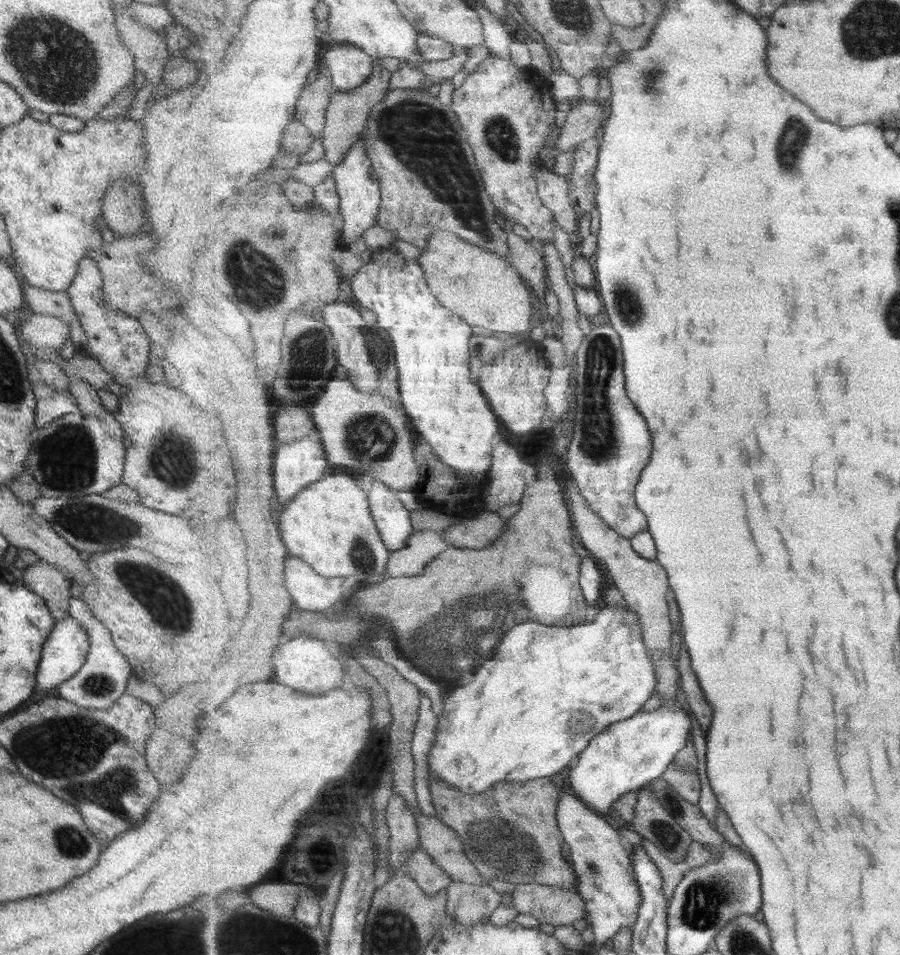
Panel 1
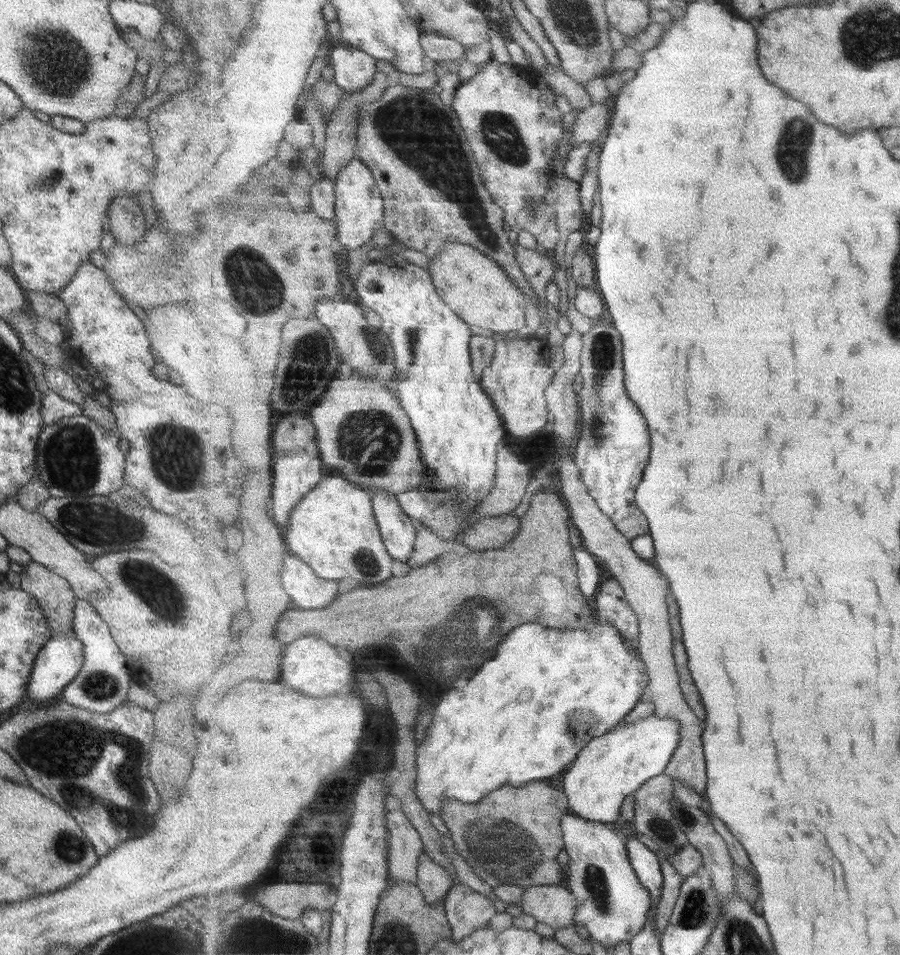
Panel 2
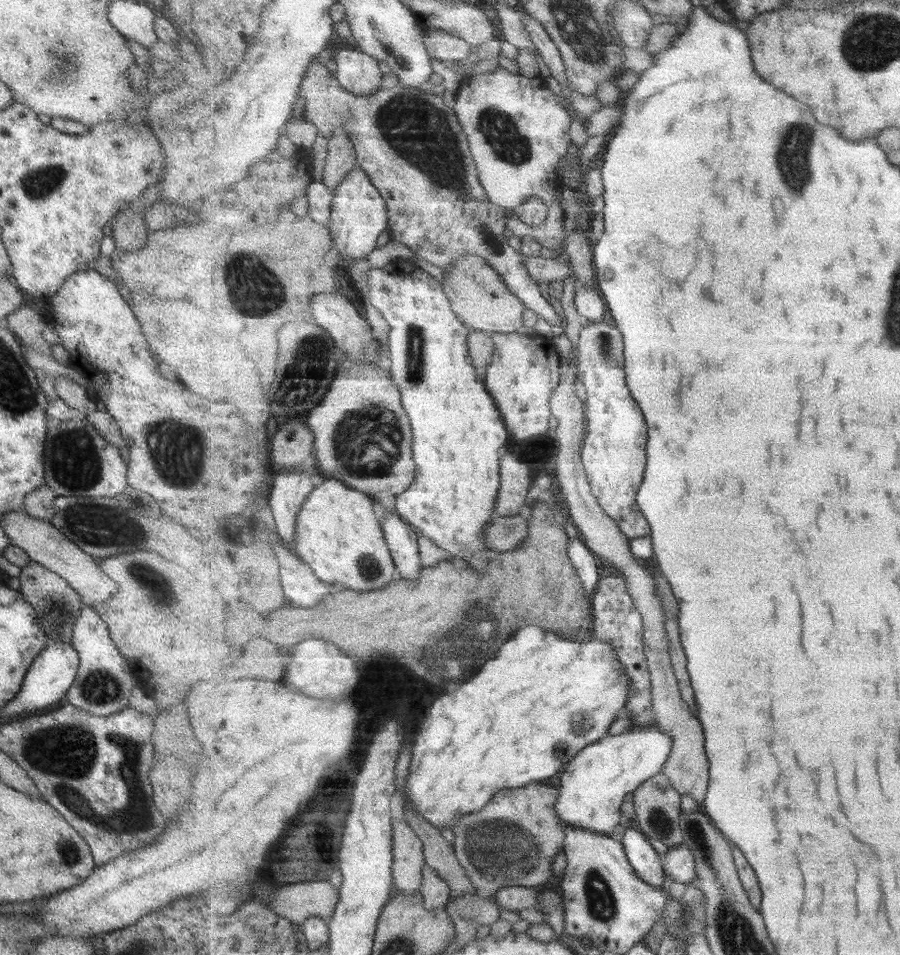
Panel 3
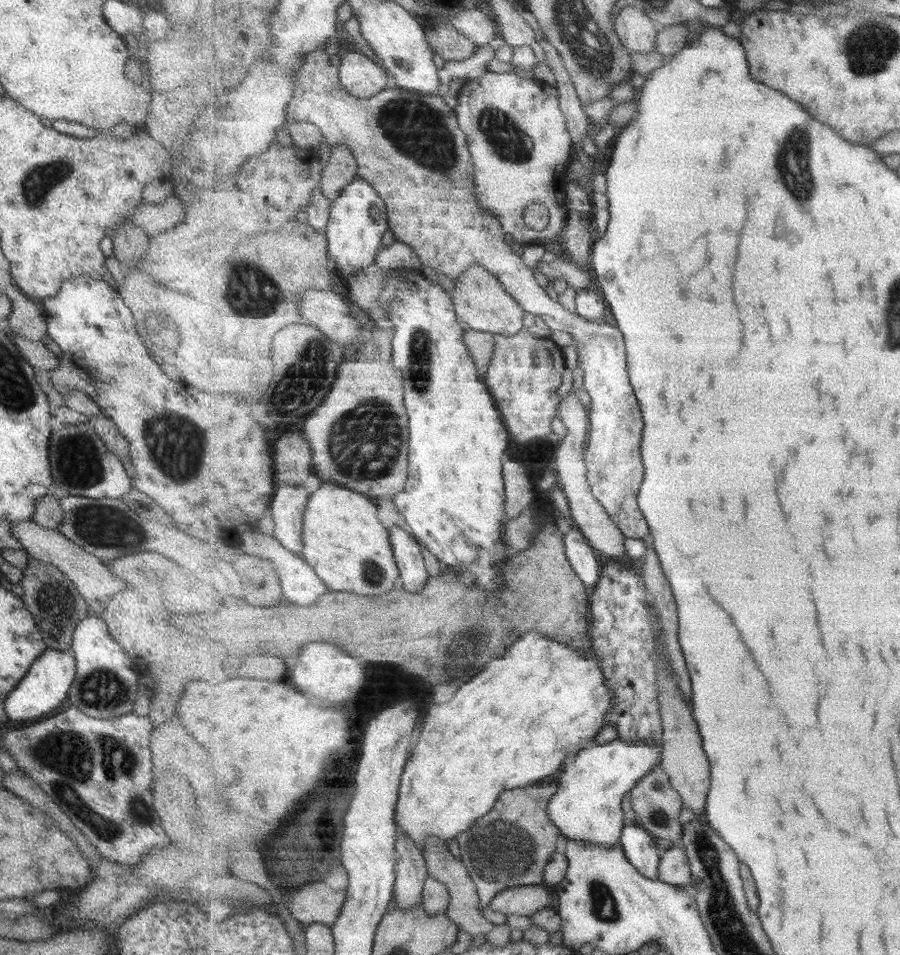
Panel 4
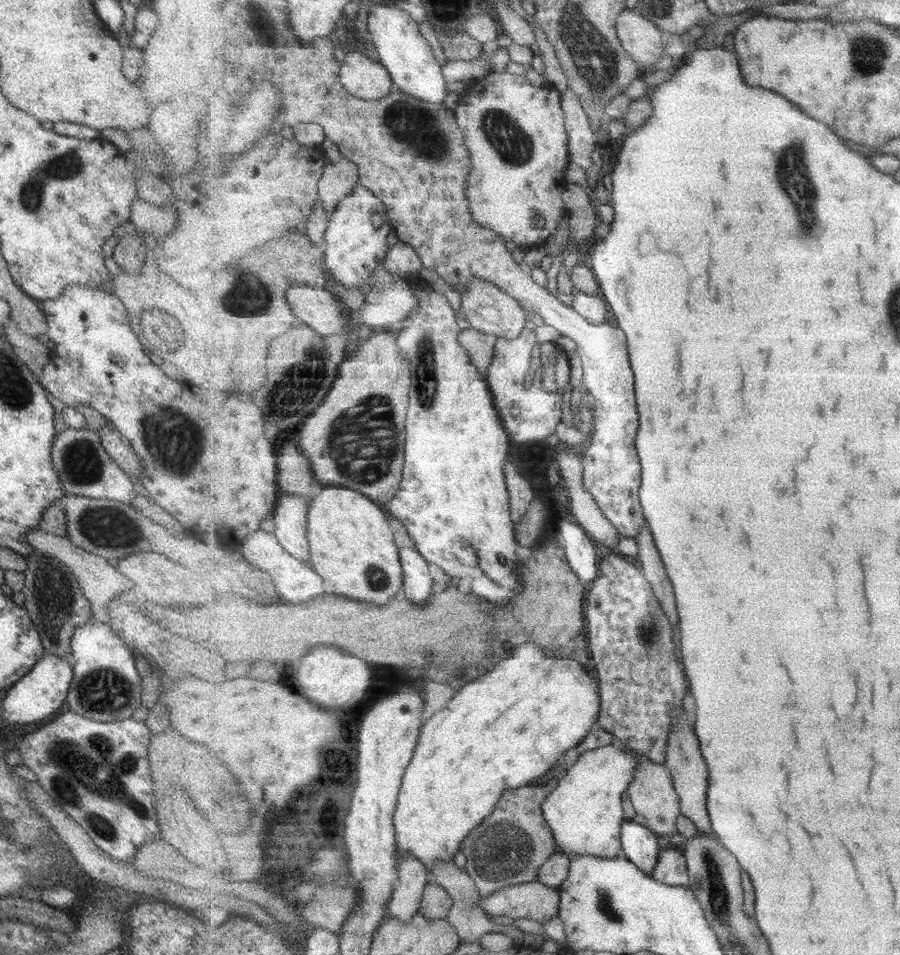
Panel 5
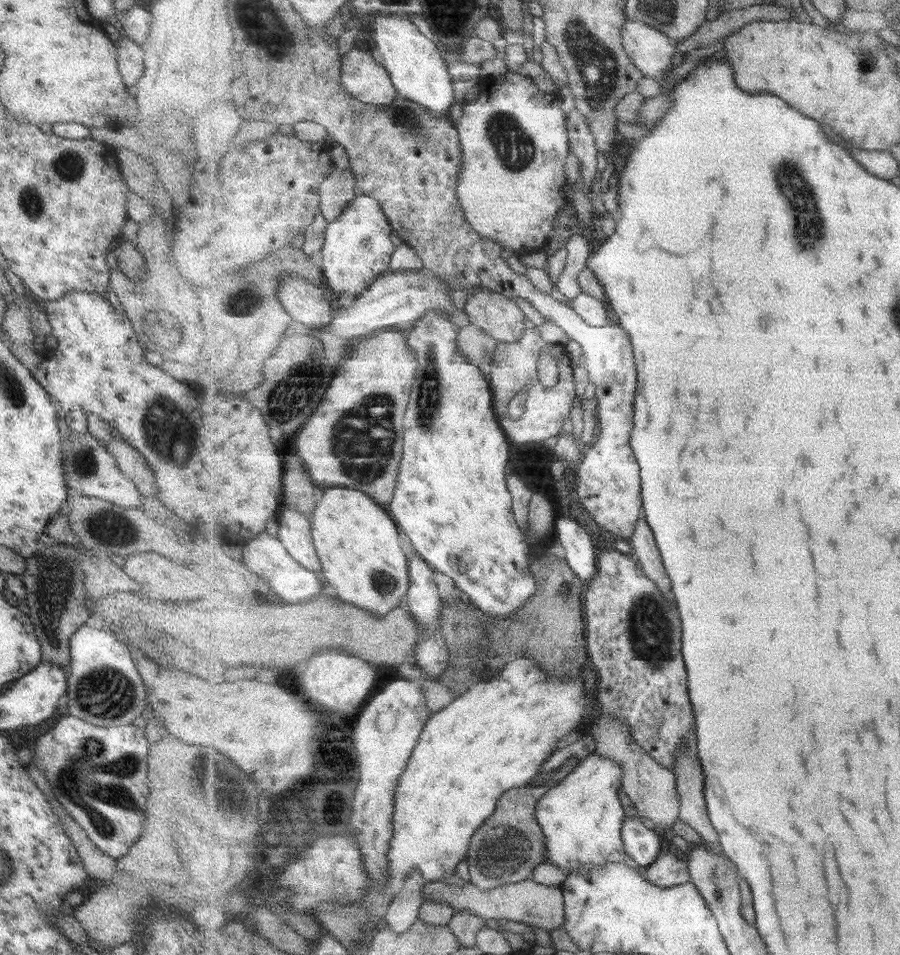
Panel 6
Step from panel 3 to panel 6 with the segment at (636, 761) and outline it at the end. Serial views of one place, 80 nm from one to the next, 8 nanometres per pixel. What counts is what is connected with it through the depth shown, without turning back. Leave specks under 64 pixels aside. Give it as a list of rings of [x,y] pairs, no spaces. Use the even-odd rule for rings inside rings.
[[[593,752],[540,798],[537,821],[547,837],[546,861],[558,864],[570,874],[584,864],[627,860],[622,833],[627,814],[620,799],[623,773],[618,762]]]

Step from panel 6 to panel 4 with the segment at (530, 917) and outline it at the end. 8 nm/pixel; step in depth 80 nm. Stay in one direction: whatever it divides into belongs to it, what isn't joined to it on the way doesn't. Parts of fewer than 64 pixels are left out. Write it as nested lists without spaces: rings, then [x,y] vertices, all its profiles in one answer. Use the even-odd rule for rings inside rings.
[[[521,885],[502,890],[491,901],[490,906],[503,914],[535,916],[553,904],[551,892],[541,885]]]

